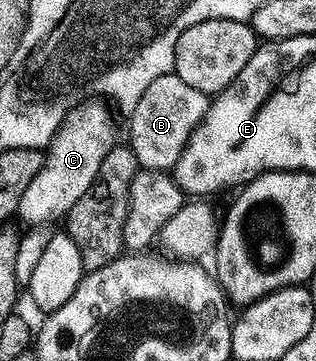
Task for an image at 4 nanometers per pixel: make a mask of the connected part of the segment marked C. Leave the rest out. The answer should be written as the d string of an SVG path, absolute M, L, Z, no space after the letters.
M82 105L66 120L64 126L57 131L52 143L47 148L45 167L35 175L35 181L27 185L23 197L19 197L16 218L26 223L26 228L41 229L44 223L64 220L71 205L91 189L95 177L99 173L99 165L103 165L103 157L115 145L113 127L109 119L97 107Z

